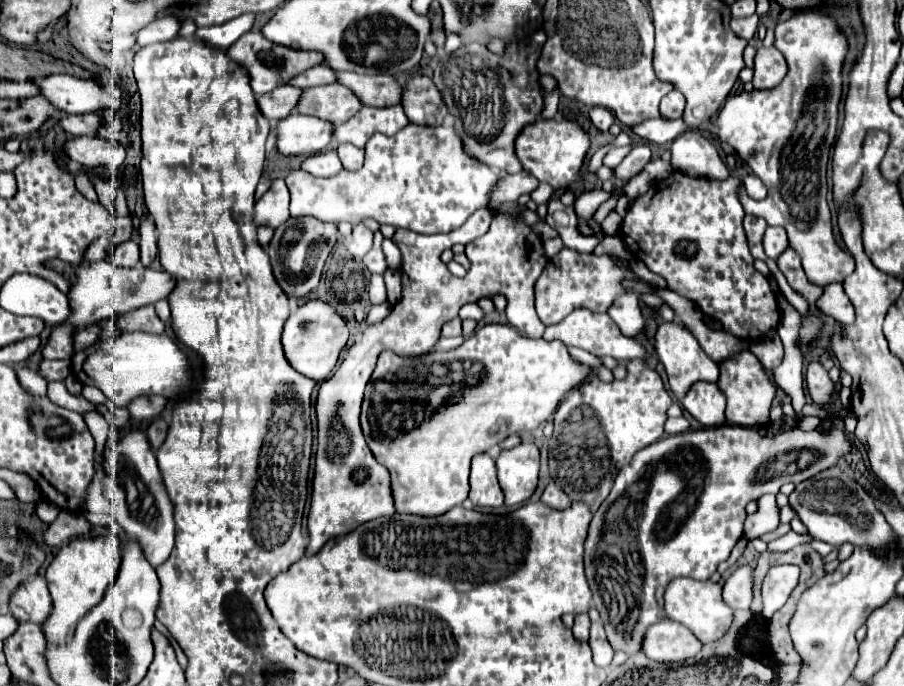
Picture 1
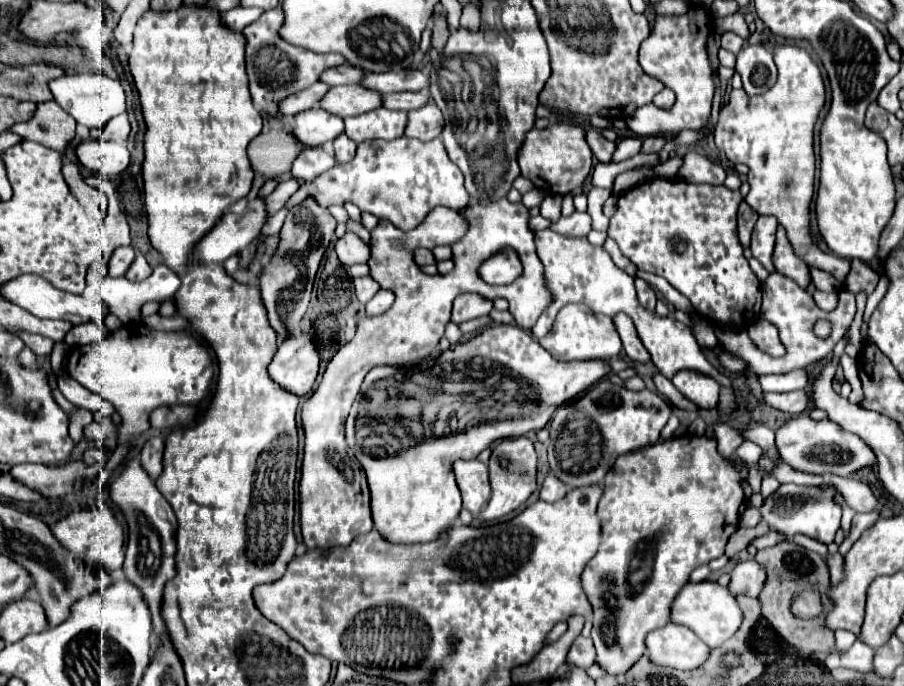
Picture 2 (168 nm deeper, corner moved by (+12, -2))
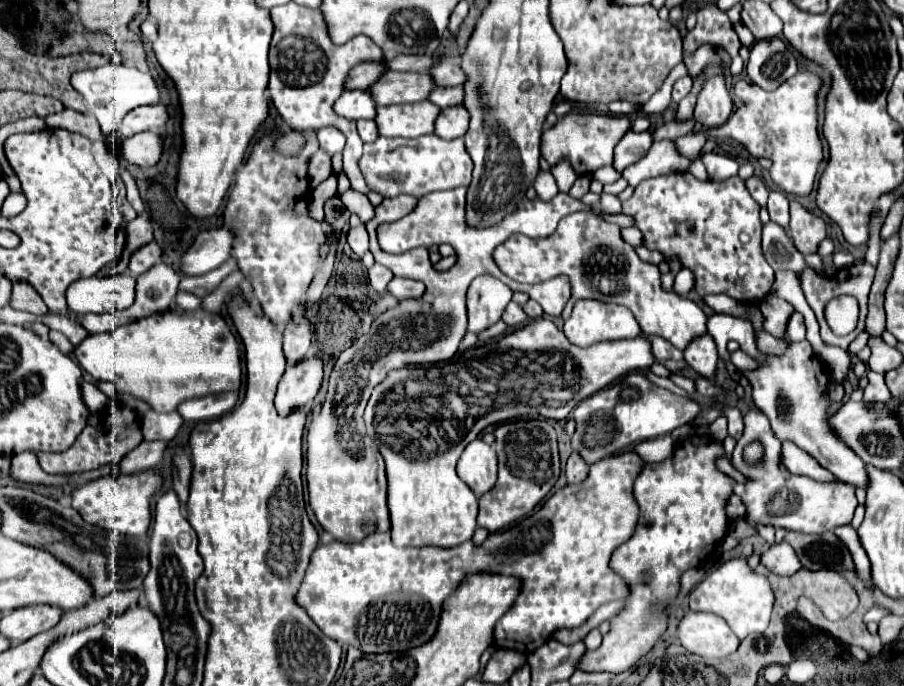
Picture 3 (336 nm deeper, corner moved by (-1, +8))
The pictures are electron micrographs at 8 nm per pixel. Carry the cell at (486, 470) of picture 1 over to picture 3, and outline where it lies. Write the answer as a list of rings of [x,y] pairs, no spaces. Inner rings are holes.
[[[476,438],[464,448],[456,470],[458,476],[472,488],[476,496],[486,494],[496,484],[498,478],[494,448],[488,446],[482,438]]]

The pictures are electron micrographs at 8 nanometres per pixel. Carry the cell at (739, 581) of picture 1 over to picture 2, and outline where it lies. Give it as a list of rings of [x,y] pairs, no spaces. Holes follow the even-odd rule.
[[[755,560],[739,562],[731,572],[731,594],[745,594],[745,596],[759,596],[763,584],[767,580],[767,570]]]

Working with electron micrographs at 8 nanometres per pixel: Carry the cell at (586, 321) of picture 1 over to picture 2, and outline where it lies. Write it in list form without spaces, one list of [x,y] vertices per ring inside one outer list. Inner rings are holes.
[[[569,304],[565,306],[557,318],[553,328],[545,338],[539,340],[539,344],[559,362],[571,362],[571,360],[591,360],[591,358],[613,358],[621,352],[621,338],[617,334],[617,328],[609,316],[603,314],[591,314],[587,306],[581,304]]]

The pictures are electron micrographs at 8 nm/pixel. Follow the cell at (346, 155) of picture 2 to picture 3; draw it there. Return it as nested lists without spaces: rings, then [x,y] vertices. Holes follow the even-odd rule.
[[[358,120],[356,126],[358,126],[358,134],[360,134],[360,138],[362,138],[364,142],[374,142],[374,140],[378,138],[374,120]]]

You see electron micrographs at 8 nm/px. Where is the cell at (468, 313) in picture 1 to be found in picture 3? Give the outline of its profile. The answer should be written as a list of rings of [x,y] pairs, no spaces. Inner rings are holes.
[[[478,276],[472,280],[466,306],[468,306],[468,330],[478,334],[500,320],[506,304],[512,300],[512,290],[494,276]]]

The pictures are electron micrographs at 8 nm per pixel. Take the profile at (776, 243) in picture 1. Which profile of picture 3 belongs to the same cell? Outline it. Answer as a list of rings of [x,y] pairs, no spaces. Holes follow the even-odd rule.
[[[778,190],[770,192],[768,214],[770,214],[772,222],[782,224],[782,228],[788,232],[788,198],[784,192],[778,192]]]

